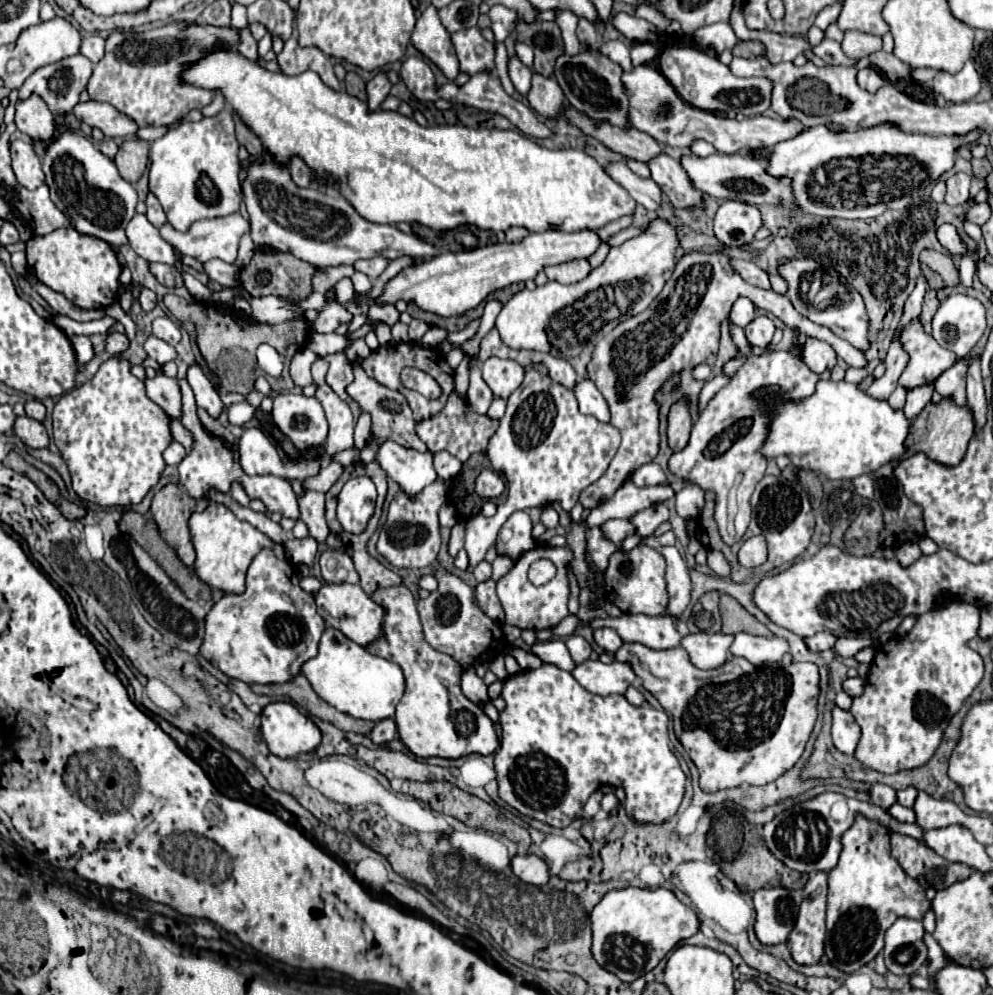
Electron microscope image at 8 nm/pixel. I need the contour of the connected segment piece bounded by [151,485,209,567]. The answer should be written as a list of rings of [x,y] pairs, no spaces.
[[[165,485],[159,493],[155,493],[151,503],[151,515],[159,527],[161,537],[175,549],[179,559],[193,567],[195,549],[189,539],[187,523],[193,509],[205,509],[209,503],[199,503],[189,499],[187,493],[177,485]]]

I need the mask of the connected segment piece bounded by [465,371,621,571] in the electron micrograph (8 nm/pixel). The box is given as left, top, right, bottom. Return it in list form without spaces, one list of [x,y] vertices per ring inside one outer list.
[[[527,371],[521,387],[509,395],[507,411],[499,429],[489,439],[487,455],[495,471],[507,479],[509,497],[489,519],[473,515],[467,523],[465,549],[469,553],[469,571],[479,563],[495,543],[497,531],[519,509],[559,505],[571,511],[583,487],[589,487],[605,475],[621,443],[621,435],[609,423],[583,415],[571,389],[553,383],[537,371]]]

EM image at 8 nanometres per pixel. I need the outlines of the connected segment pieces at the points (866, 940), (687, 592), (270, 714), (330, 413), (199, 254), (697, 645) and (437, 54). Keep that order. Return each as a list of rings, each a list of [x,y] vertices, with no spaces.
[[[857,815],[855,823],[843,835],[843,851],[837,867],[829,873],[829,897],[827,897],[827,939],[825,939],[825,957],[827,961],[845,973],[855,973],[859,967],[871,963],[877,953],[883,951],[883,935],[885,931],[899,919],[923,919],[931,909],[931,903],[925,897],[925,889],[915,883],[915,879],[907,877],[901,865],[891,857],[889,845],[889,829],[879,823]]]
[[[659,547],[661,555],[667,561],[667,591],[669,591],[669,607],[667,613],[679,617],[691,599],[691,581],[689,581],[689,569],[679,555],[677,547]]]
[[[279,701],[261,711],[261,735],[269,751],[289,759],[299,753],[311,753],[321,743],[321,731],[295,705]]]
[[[319,357],[311,365],[311,375],[313,375],[313,385],[315,385],[315,399],[323,405],[327,423],[329,423],[329,435],[327,435],[327,453],[333,455],[345,447],[353,445],[353,415],[347,403],[343,403],[327,385],[325,375],[327,375],[329,363]]]
[[[233,213],[233,215],[227,215],[227,217],[215,217],[215,219],[195,221],[185,233],[177,231],[169,221],[165,221],[159,231],[161,231],[163,239],[167,239],[177,251],[181,251],[185,255],[191,255],[191,257],[199,259],[202,263],[212,259],[212,256],[223,259],[225,263],[235,263],[237,261],[239,237],[243,235],[243,231],[249,231],[249,221],[245,221],[239,213]]]
[[[693,633],[687,635],[681,643],[681,647],[689,653],[689,659],[699,669],[715,669],[721,667],[729,657],[729,645],[733,635],[723,633]]]
[[[429,5],[417,19],[411,33],[411,43],[427,59],[431,59],[447,79],[455,79],[459,75],[459,61],[455,59],[451,33],[439,21],[433,5]]]

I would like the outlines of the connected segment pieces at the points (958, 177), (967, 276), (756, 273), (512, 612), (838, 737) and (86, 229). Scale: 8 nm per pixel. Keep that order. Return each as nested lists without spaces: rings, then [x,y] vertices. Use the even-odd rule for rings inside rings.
[[[967,173],[951,175],[947,179],[945,203],[947,205],[965,205],[969,201],[969,189],[971,189],[971,177]]]
[[[963,259],[959,263],[959,271],[961,271],[961,285],[965,285],[967,289],[971,289],[973,275],[975,275],[975,261],[973,259]]]
[[[731,257],[729,263],[731,263],[733,271],[739,273],[747,283],[757,285],[757,287],[771,287],[769,279],[767,279],[767,273],[759,265],[755,265],[751,261],[745,261],[745,259],[735,259],[735,257]]]
[[[537,545],[531,551],[525,551],[517,563],[513,565],[513,569],[509,573],[505,573],[499,581],[497,581],[497,595],[499,601],[505,609],[505,621],[509,625],[515,625],[519,629],[551,629],[555,627],[561,619],[565,619],[569,615],[567,611],[567,603],[569,603],[569,571],[571,571],[571,563],[573,563],[573,551],[569,545],[565,547],[547,547],[547,545]],[[537,559],[549,559],[553,561],[553,565],[557,567],[555,577],[541,585],[535,587],[529,579],[527,579],[527,569],[533,561]]]
[[[835,707],[833,709],[833,727],[831,727],[833,745],[845,755],[853,755],[857,741],[859,741],[859,735],[861,735],[861,729],[855,723],[853,715],[849,711]]]
[[[61,123],[61,125],[57,125],[55,139],[47,143],[41,163],[43,163],[43,173],[47,175],[45,183],[51,189],[51,201],[59,207],[59,211],[63,211],[71,219],[71,223],[75,223],[75,229],[79,233],[99,237],[99,239],[107,241],[109,245],[127,245],[129,243],[127,235],[125,235],[125,227],[135,215],[137,191],[131,183],[127,183],[117,173],[117,167],[109,157],[105,157],[87,137],[71,131],[71,127],[67,123]]]

